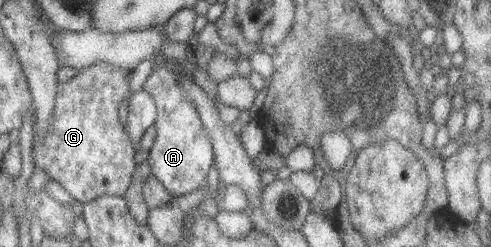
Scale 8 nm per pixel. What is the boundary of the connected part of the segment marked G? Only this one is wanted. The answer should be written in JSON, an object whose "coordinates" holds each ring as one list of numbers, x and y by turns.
{"coordinates":[[103,62,79,68,75,75,61,81,57,86,51,118,42,137,38,141,33,141,32,137,30,154,31,163,37,168,35,171,43,171,52,181,59,183,75,201,88,202,104,195,119,197,129,187,135,167,135,150,117,115,121,103,128,100,130,95,127,77,131,72,131,68,114,68]]}

